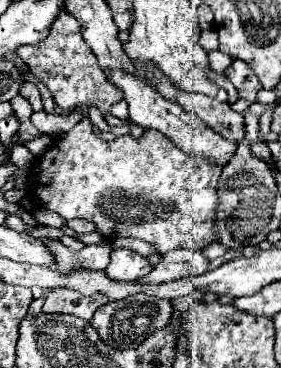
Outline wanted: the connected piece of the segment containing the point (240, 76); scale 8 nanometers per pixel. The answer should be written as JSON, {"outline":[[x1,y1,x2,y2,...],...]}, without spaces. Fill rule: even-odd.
{"outline":[[234,60,226,70,224,76,234,84,234,88,238,90,238,96,244,98,244,92,250,92,250,98,246,100,256,100,256,92,262,88,262,84,258,82,258,78,250,72,250,66,242,60]]}

